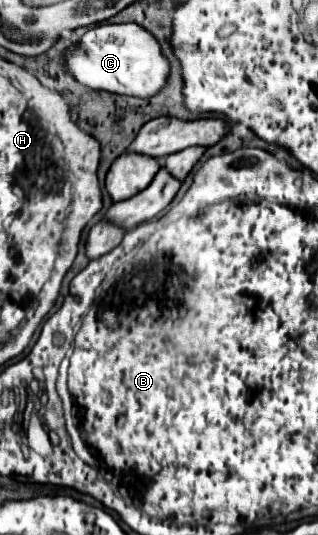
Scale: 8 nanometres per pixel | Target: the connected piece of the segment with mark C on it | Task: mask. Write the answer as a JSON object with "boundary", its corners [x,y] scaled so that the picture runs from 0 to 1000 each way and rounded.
{"boundary":[[[308,45],[277,52],[239,86],[195,97],[195,127],[270,164],[428,183],[484,179],[522,157],[535,131],[491,71],[434,45]]]}

